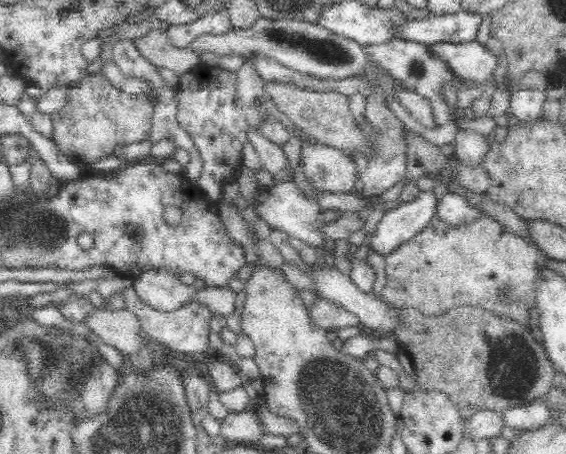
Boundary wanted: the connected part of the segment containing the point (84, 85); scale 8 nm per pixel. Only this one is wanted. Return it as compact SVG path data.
M101 71L97 74L91 72L75 85L65 87L65 95L67 95L67 102L50 117L52 118L52 139L71 162L83 167L109 156L113 153L116 145L125 146L132 142L150 138L155 102L150 100L148 94L130 95L123 91L120 92L114 88L107 76Z

